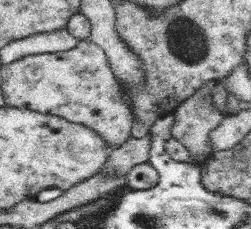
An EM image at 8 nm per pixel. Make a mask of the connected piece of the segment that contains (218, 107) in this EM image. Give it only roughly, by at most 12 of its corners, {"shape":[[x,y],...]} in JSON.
{"shape":[[223,82],[207,83],[173,111],[171,136],[208,155],[206,134],[227,114]]}

